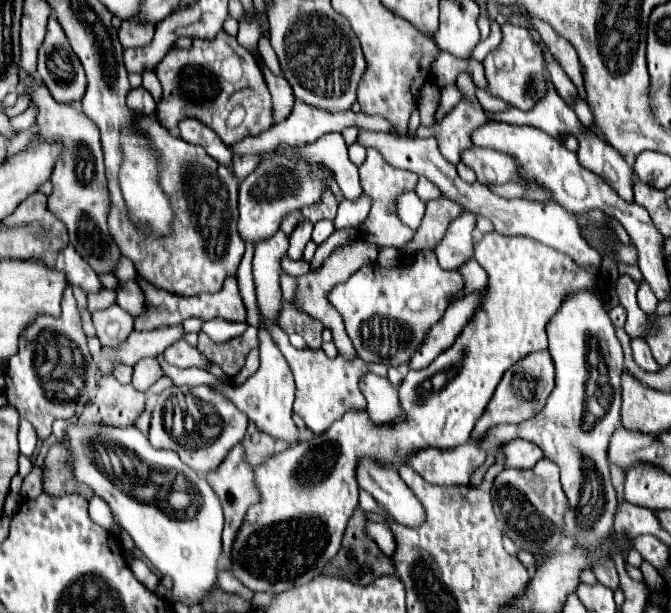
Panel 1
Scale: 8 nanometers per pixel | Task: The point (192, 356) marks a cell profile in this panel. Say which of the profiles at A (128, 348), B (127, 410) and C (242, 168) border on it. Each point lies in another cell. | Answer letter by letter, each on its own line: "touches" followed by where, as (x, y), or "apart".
A: touches (170, 344)
B: apart
C: apart

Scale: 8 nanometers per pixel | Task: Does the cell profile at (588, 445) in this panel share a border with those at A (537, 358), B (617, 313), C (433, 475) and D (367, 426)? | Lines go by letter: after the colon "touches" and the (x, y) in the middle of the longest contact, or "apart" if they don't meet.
A: touches (534, 414)
B: touches (610, 320)
C: touches (481, 447)
D: touches (561, 307)

